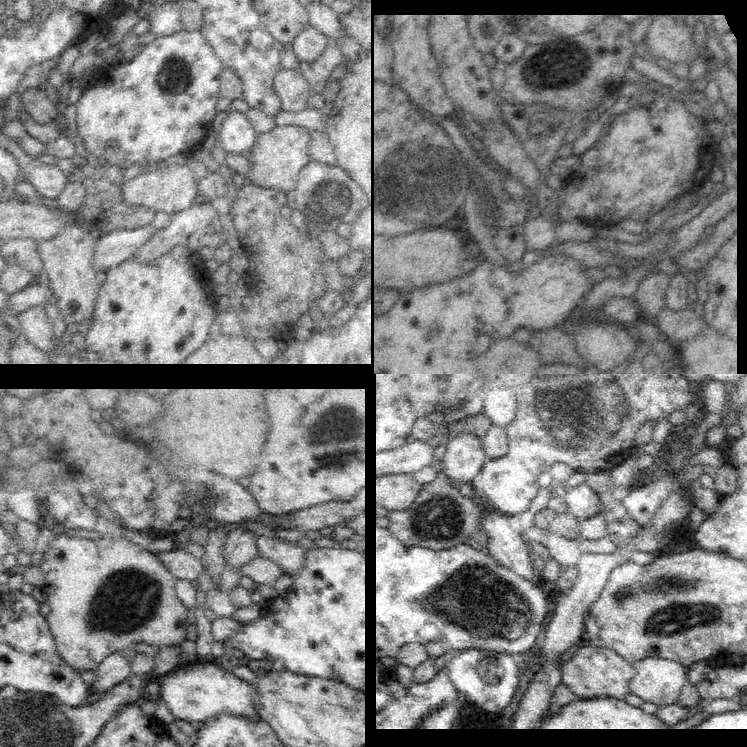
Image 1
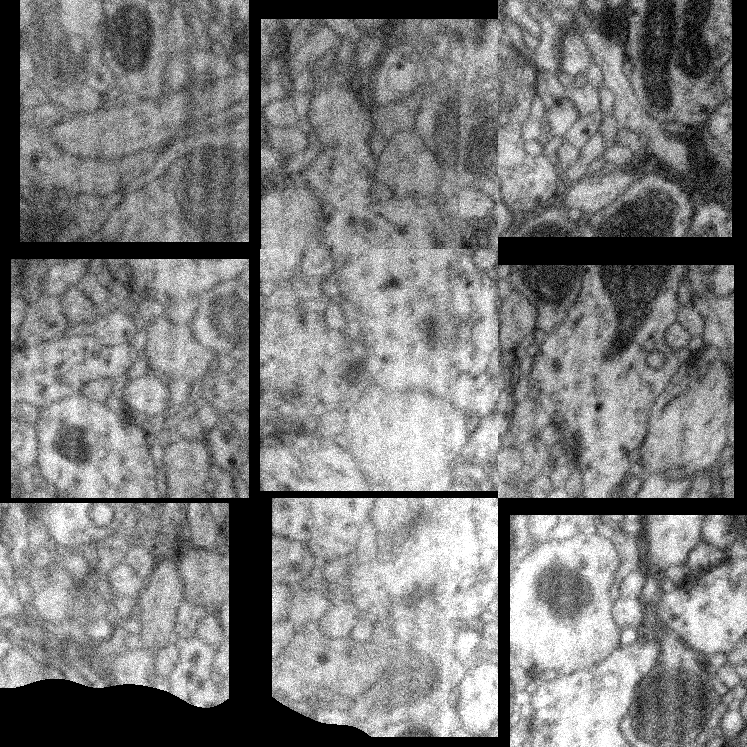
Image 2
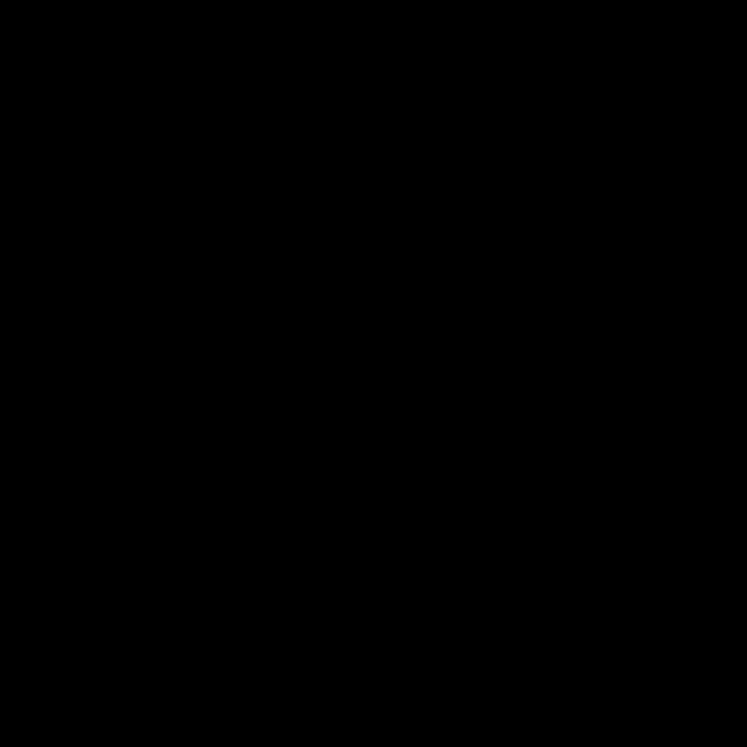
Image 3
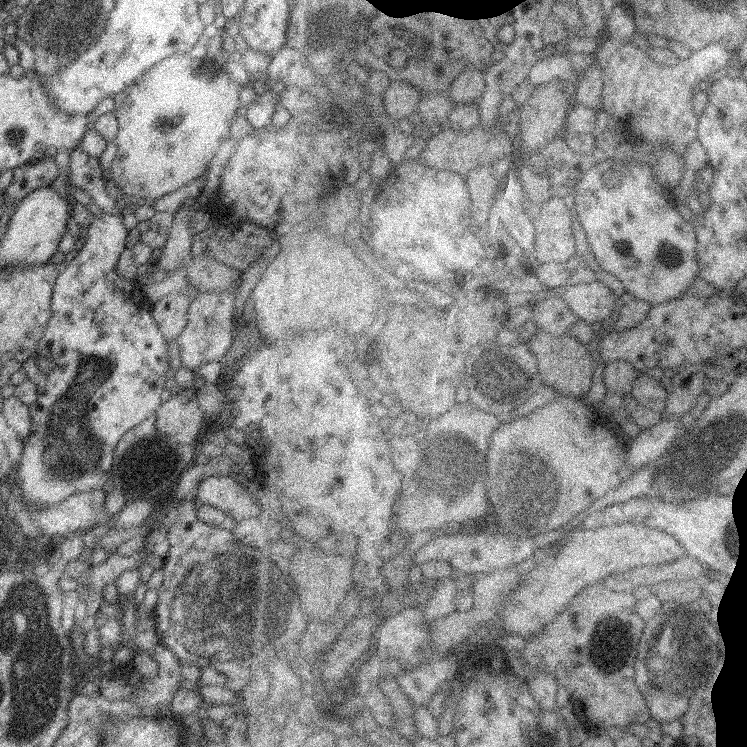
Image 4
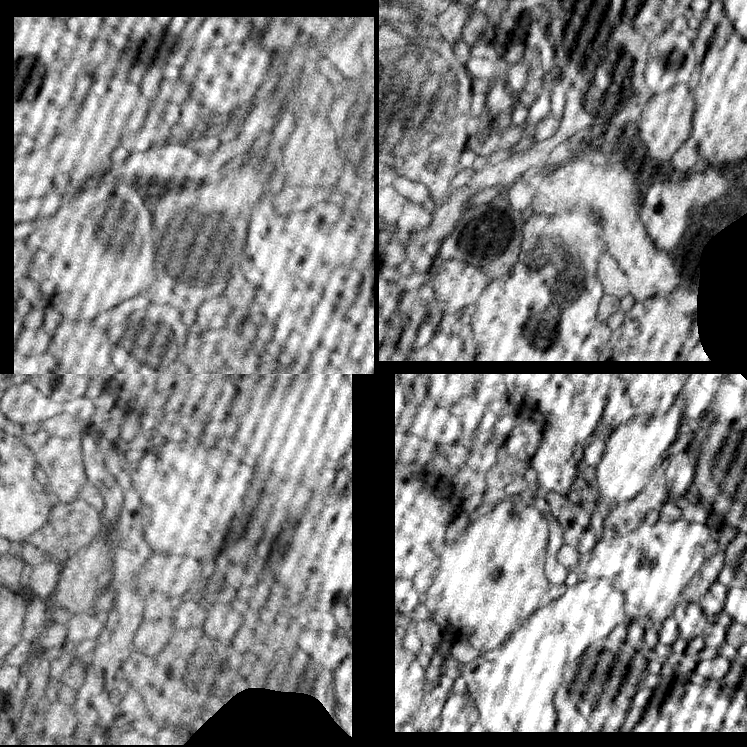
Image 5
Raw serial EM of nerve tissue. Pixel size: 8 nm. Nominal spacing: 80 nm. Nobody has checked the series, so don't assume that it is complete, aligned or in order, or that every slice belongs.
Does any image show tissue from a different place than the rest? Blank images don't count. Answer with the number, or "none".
none

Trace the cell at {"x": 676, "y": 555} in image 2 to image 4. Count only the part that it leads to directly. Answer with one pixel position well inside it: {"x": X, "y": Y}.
{"x": 35, "y": 224}

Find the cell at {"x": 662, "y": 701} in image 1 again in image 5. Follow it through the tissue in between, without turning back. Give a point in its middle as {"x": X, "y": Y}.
{"x": 671, "y": 58}

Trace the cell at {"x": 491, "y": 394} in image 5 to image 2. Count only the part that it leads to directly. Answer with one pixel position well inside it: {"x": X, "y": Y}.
{"x": 530, "y": 419}

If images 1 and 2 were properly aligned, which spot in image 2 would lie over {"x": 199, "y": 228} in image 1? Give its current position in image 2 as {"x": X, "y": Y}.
{"x": 232, "y": 450}

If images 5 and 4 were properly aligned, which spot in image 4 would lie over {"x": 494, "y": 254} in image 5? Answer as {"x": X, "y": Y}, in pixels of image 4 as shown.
{"x": 137, "y": 451}

